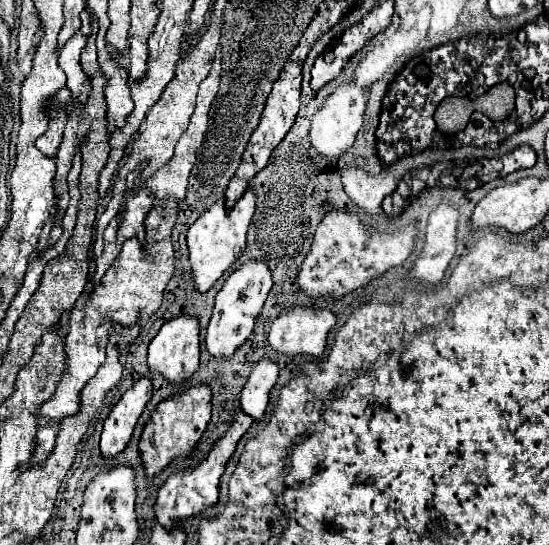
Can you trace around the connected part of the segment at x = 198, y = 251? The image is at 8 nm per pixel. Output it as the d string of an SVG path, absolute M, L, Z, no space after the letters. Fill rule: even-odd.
M247 188L233 208L225 206L225 198L219 198L197 218L195 224L191 224L187 232L187 246L197 290L201 292L209 290L223 276L223 272L241 256L241 252L245 250L245 234L253 214L255 214L255 192Z

